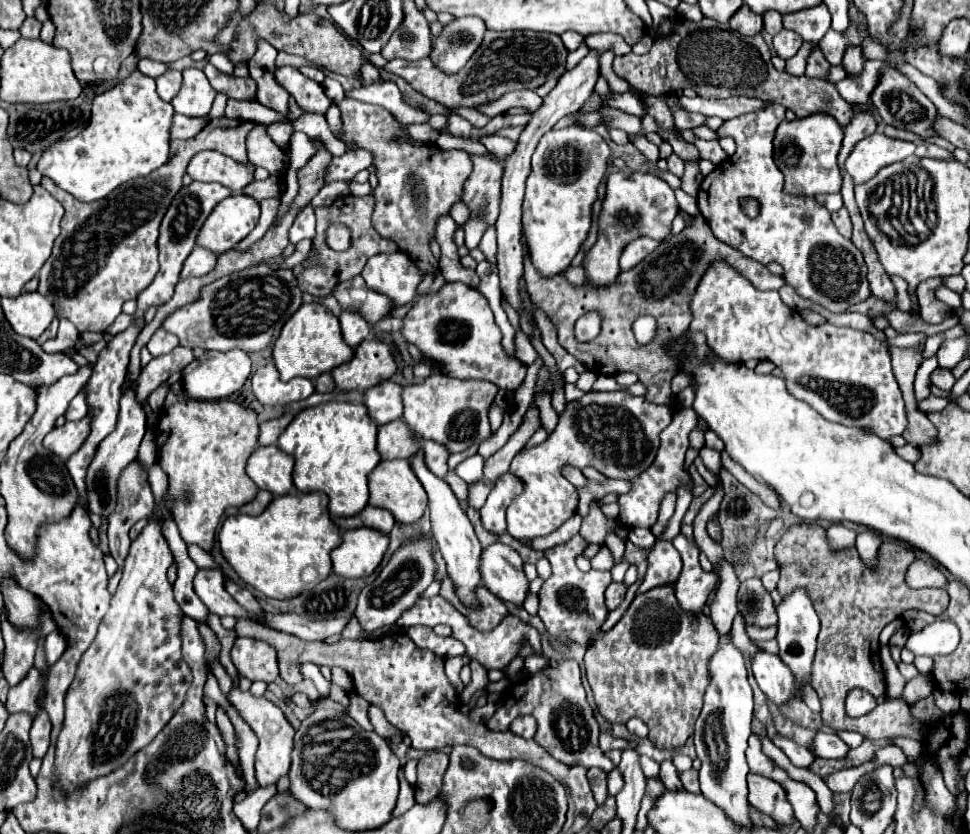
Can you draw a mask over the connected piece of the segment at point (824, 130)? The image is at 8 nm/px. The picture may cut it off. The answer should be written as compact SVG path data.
M814 114L808 118L798 118L794 122L784 120L774 138L774 162L786 176L784 192L796 196L816 196L816 194L838 194L842 186L842 174L836 156L842 146L842 128L828 114Z

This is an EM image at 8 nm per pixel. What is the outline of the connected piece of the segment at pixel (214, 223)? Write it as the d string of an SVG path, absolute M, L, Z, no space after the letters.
M232 194L212 210L196 238L196 244L214 254L228 252L254 230L258 216L260 204L254 198Z

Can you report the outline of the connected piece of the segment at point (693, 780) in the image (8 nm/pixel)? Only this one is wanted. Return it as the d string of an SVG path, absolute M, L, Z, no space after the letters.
M692 768L692 770L688 770L688 772L680 772L680 780L682 780L682 784L684 784L684 788L688 790L688 792L694 792L694 794L698 794L700 792L700 784L698 784L698 772Z

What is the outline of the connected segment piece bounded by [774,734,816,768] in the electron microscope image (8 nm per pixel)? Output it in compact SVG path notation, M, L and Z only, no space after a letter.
M780 734L774 738L774 744L776 744L778 748L782 748L782 752L790 758L790 762L792 762L794 766L810 768L812 762L816 760L816 756L814 756L808 748L804 748L804 746L796 746L792 740L788 740L788 738L780 736Z

